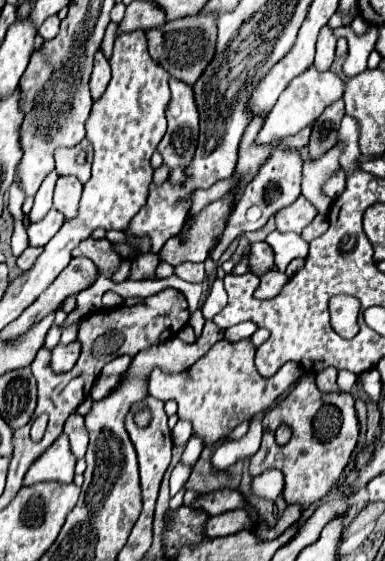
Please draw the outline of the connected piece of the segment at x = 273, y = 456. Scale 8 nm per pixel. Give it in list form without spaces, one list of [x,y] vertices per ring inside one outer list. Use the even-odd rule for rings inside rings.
[[[303,376],[297,386],[263,416],[263,440],[257,454],[249,460],[249,474],[259,476],[267,470],[281,470],[285,478],[283,500],[287,504],[309,504],[321,500],[331,486],[339,480],[343,468],[347,466],[351,452],[357,446],[359,422],[353,406],[353,398],[347,392],[341,394],[321,394],[313,384],[311,376]],[[287,424],[293,432],[285,446],[275,444],[277,426]]]

